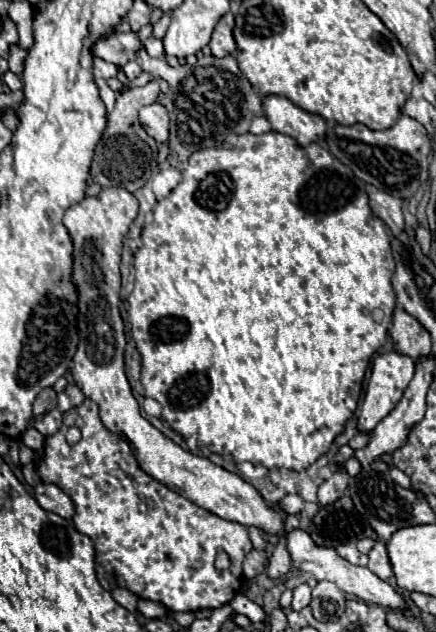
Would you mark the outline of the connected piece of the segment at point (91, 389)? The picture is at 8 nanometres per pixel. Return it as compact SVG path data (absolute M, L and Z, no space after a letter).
M103 187L99 195L85 197L81 203L65 211L63 223L69 229L75 247L73 281L79 291L79 347L73 357L73 379L83 395L99 405L103 425L129 443L133 457L147 475L227 521L237 521L245 527L255 525L267 533L281 535L285 531L281 515L263 501L253 485L237 473L231 473L205 457L197 457L167 439L141 415L139 403L131 395L123 361L125 333L119 315L119 263L123 237L127 235L131 221L137 217L137 209L139 203L133 193L123 187Z

